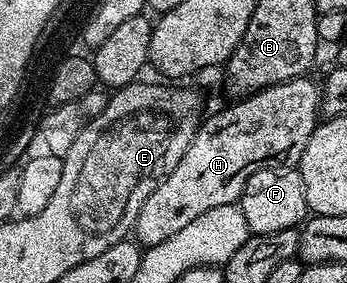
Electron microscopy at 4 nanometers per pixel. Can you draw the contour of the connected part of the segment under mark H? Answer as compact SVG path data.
M308 79L287 80L285 84L264 88L261 92L237 99L232 102L236 104L214 113L209 120L207 117L196 129L196 137L190 142L186 154L182 154L178 166L174 166L172 173L160 182L140 207L134 225L135 239L144 248L153 248L158 242L166 242L170 234L178 234L178 230L194 222L198 214L206 214L206 210L214 210L214 206L237 203L244 192L246 182L255 172L261 172L264 168L295 165L306 150L306 142L310 142L322 112L321 89L317 81L315 84Z

